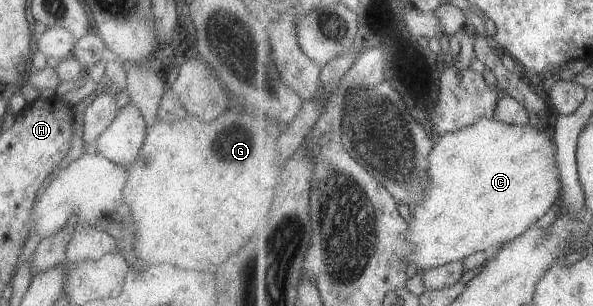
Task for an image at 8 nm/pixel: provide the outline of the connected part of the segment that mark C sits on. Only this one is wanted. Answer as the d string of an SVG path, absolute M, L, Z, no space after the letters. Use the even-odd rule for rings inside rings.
M553 113L553 119L551 119L549 123L542 125L540 129L536 129L533 125L530 125L529 122L526 126L522 126L522 124L508 124L508 122L502 122L502 120L496 117L481 118L472 126L441 135L431 154L429 172L430 194L428 194L428 190L426 190L424 206L418 204L418 206L414 208L412 220L410 220L410 226L408 226L408 242L412 242L412 246L414 246L414 252L408 256L408 264L411 262L414 263L419 272L430 270L430 268L438 268L438 266L464 260L466 256L470 256L470 254L474 254L474 252L478 252L478 250L489 253L494 248L500 248L508 242L514 242L514 240L522 236L524 232L536 227L536 223L552 208L552 204L558 200L559 196L562 196L563 192L562 178L560 176L560 162L559 159L556 158L559 153L558 146L556 146L555 139L548 133L548 125L553 124L555 117Z

